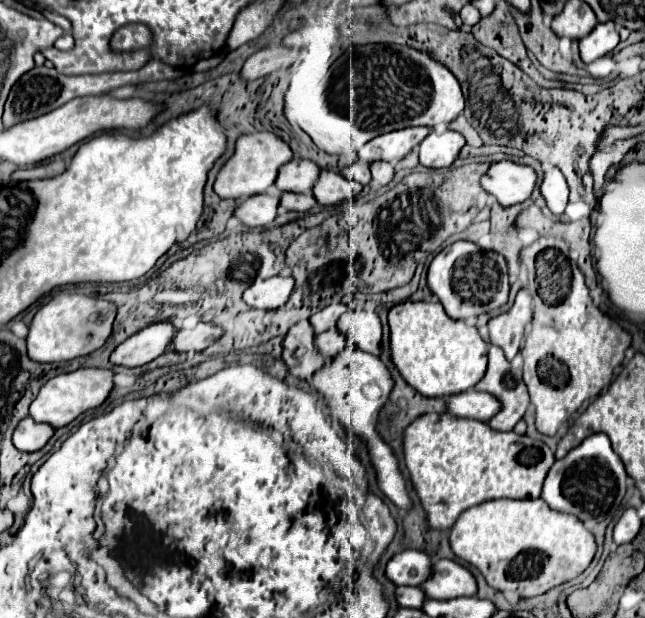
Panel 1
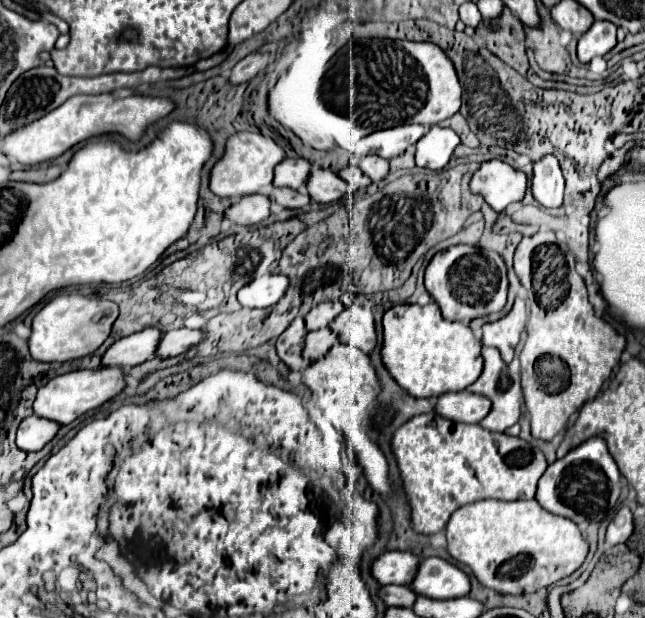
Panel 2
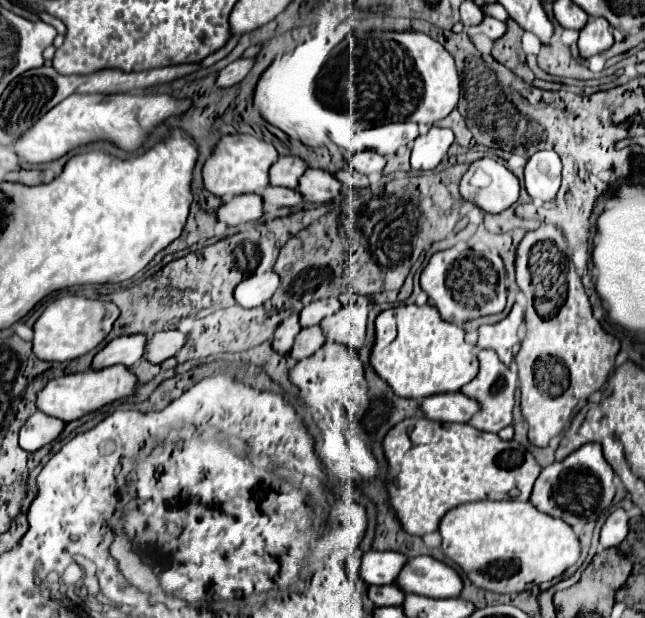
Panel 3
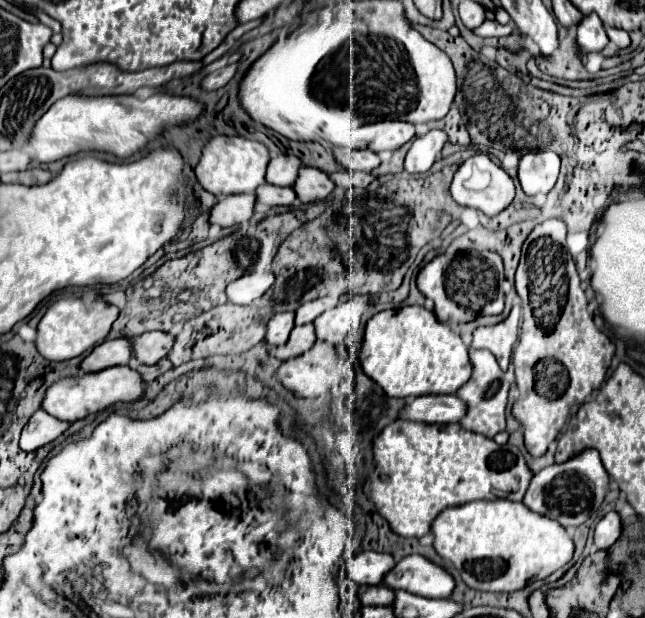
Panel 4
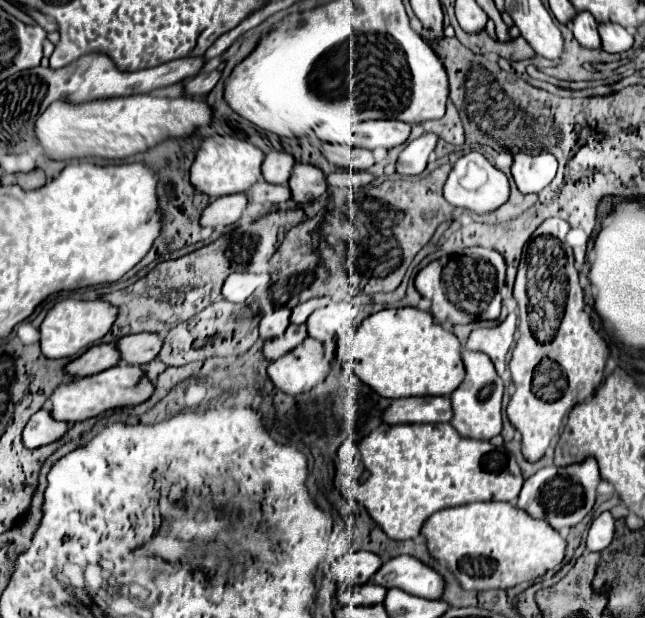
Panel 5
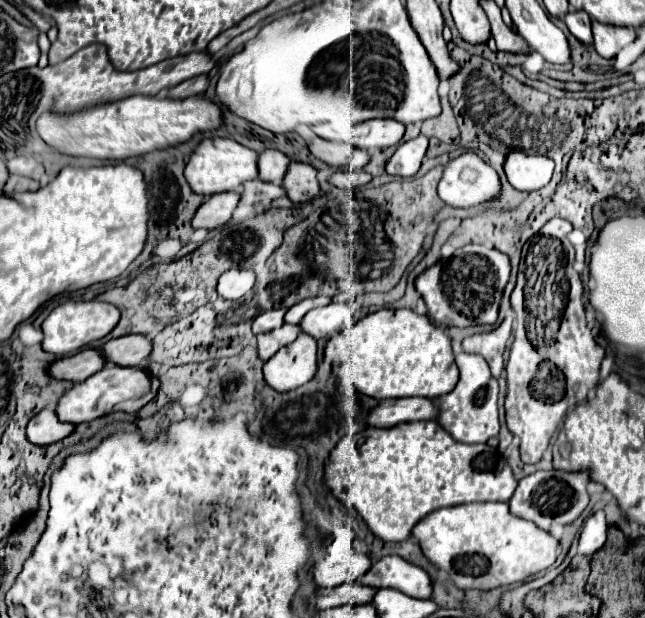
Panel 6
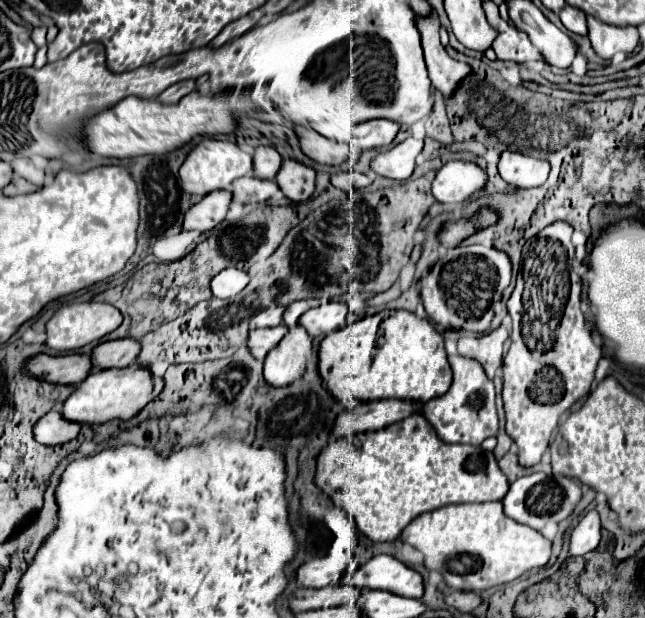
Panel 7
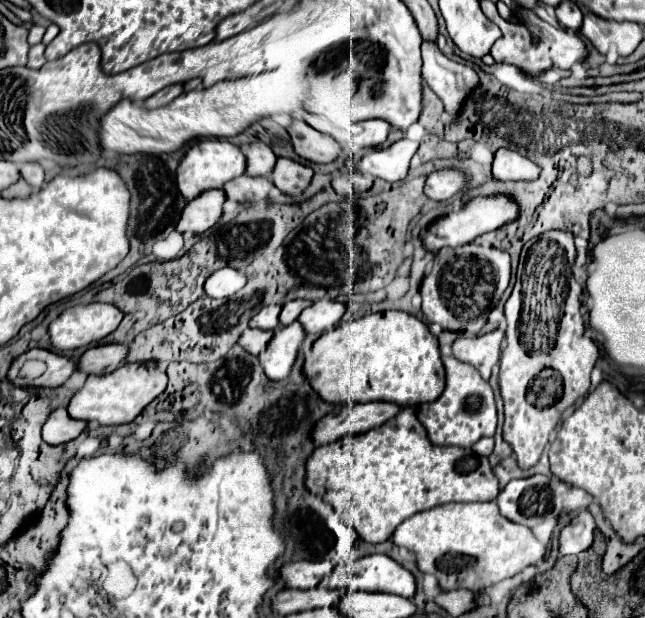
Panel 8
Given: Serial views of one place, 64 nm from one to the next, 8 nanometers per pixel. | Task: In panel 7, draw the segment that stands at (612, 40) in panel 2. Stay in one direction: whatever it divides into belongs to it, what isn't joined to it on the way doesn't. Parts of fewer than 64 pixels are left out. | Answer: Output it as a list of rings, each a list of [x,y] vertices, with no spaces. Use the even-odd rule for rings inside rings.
[[[566,4],[566,6],[560,10],[560,20],[562,20],[562,24],[564,24],[570,32],[574,32],[574,34],[582,34],[582,36],[588,34],[586,14],[584,14],[582,10]]]

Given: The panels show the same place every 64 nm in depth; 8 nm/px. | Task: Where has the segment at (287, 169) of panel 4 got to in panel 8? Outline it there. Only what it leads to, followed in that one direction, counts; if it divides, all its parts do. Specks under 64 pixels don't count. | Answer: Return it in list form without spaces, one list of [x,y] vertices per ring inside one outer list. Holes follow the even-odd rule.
[[[264,142],[250,144],[248,150],[244,152],[244,156],[246,156],[246,174],[248,176],[270,176],[272,164],[276,164],[274,152]]]

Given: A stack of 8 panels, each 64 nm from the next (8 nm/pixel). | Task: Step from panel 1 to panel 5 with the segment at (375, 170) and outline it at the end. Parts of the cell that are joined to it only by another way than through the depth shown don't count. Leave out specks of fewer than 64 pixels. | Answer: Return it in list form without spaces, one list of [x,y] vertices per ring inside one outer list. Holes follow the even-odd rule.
[[[322,142],[320,150],[324,158],[340,168],[352,168],[352,170],[368,170],[374,164],[374,156],[370,150],[362,148],[350,148],[344,144],[330,144]]]

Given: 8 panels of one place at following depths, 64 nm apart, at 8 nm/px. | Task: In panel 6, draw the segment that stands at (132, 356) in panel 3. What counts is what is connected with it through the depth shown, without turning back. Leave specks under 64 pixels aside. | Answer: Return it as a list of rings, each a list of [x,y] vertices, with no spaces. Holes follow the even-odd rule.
[[[82,350],[74,356],[66,356],[60,360],[54,360],[48,366],[48,376],[56,380],[70,380],[70,382],[82,382],[84,378],[92,376],[100,368],[104,368],[106,362],[100,354],[100,350]]]

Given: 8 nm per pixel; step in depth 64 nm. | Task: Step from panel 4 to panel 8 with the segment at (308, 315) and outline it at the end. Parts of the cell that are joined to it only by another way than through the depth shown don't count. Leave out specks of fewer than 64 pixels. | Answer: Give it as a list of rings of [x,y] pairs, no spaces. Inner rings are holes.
[[[290,300],[290,302],[286,302],[284,306],[282,306],[282,312],[280,312],[280,324],[290,324],[290,322],[294,322],[298,316],[300,316],[300,312],[304,310],[304,308],[308,308],[312,302],[308,302],[308,300]]]

